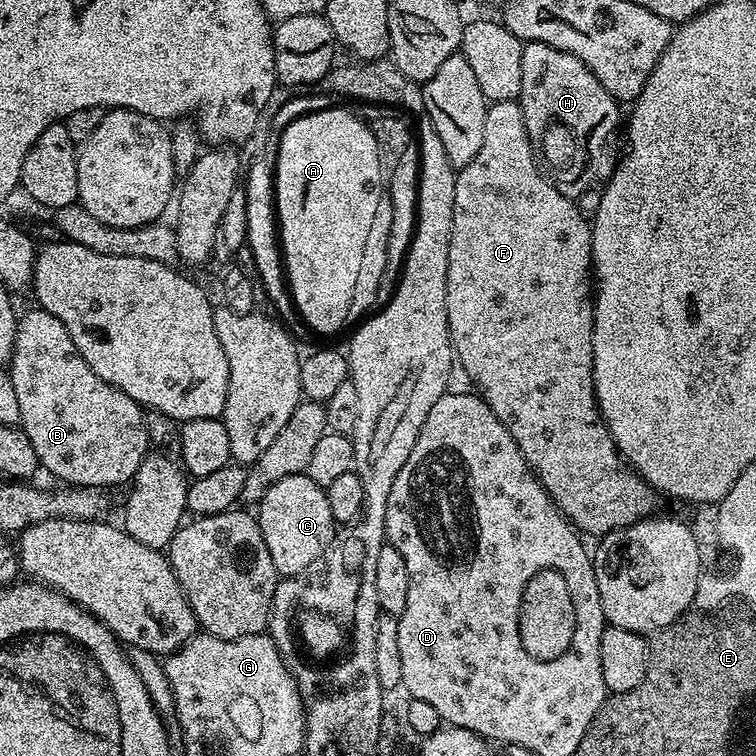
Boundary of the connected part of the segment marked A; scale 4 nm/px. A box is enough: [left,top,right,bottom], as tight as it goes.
[275,106,386,333]

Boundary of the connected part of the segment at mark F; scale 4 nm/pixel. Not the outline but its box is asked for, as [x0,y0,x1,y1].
[446,100,658,538]

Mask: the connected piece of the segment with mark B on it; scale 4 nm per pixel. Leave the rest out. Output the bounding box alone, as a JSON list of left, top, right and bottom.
[10,306,150,490]

